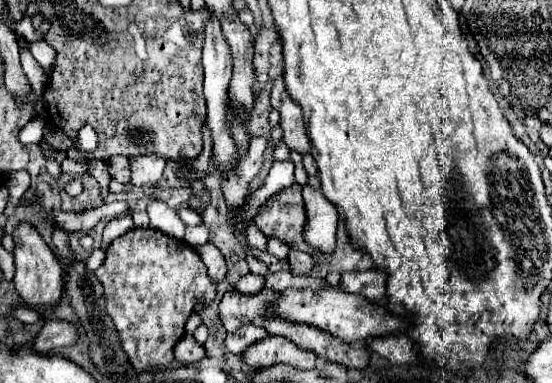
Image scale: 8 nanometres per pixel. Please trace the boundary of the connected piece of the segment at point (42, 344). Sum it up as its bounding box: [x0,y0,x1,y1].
[32,320,80,352]

